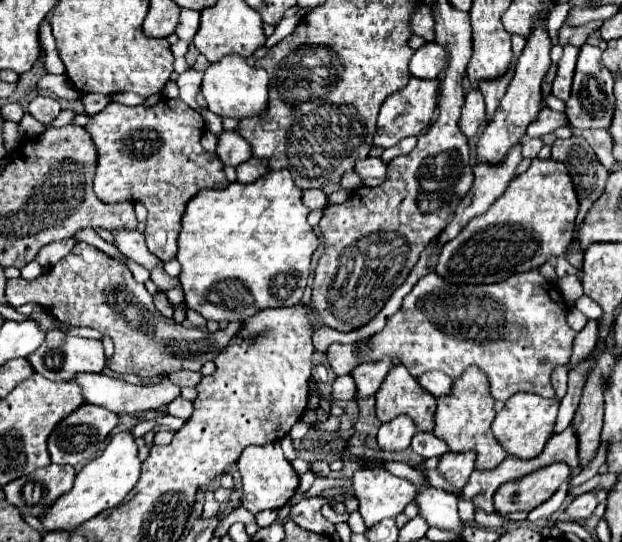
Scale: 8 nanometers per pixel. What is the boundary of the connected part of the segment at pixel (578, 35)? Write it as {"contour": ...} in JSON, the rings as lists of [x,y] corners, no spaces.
{"contour":[[[588,22],[584,26],[562,26],[558,30],[558,44],[560,46],[566,46],[566,44],[572,44],[572,46],[582,46],[588,38],[590,32],[598,30],[602,26],[602,22]]]}

